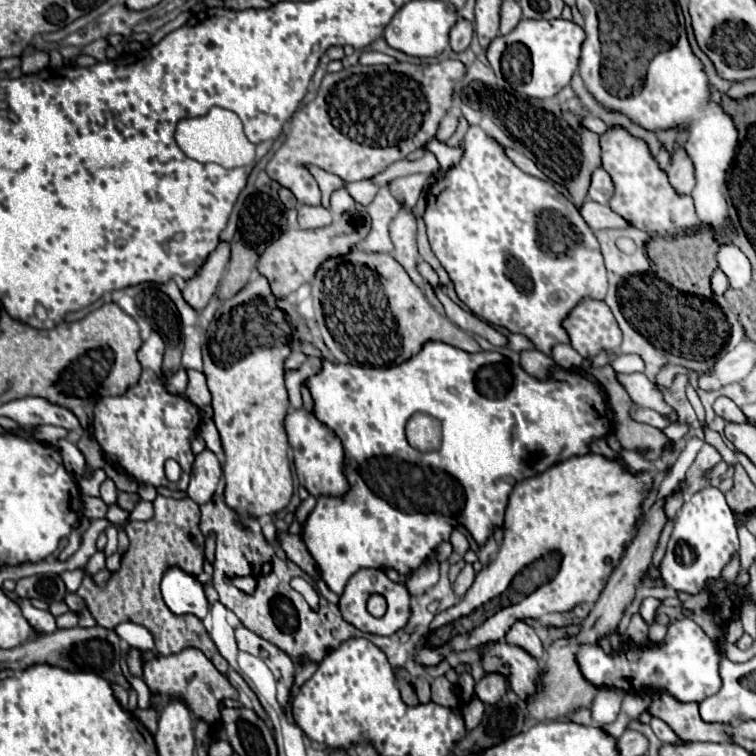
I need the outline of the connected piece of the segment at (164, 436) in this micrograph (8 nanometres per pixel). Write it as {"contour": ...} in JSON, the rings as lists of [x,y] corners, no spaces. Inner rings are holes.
{"contour":[[[152,331],[150,339],[144,341],[144,345],[138,351],[138,361],[142,365],[142,377],[138,385],[128,389],[120,397],[104,397],[96,403],[94,437],[100,443],[106,459],[120,471],[134,477],[138,483],[148,483],[154,487],[164,485],[170,489],[186,491],[190,481],[190,469],[194,463],[190,437],[200,427],[200,409],[190,401],[186,401],[184,397],[170,395],[164,389],[164,375],[160,369],[162,353],[164,353],[164,343],[160,335]],[[170,457],[176,459],[182,467],[182,477],[176,483],[168,481],[164,473],[164,461]]]}

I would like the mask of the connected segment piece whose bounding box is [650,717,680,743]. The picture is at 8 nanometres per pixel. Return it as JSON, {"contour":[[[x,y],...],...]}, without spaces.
{"contour":[[[652,717],[650,727],[652,727],[652,731],[656,733],[656,737],[658,737],[660,741],[666,741],[666,743],[680,743],[680,739],[676,737],[676,733],[674,733],[662,719]]]}

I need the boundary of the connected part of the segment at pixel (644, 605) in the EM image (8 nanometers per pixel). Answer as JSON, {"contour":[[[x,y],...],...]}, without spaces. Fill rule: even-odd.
{"contour":[[[644,599],[640,606],[640,613],[642,613],[642,619],[648,623],[648,625],[652,625],[656,619],[658,619],[658,607],[660,607],[662,603],[660,601],[656,601],[656,599]]]}

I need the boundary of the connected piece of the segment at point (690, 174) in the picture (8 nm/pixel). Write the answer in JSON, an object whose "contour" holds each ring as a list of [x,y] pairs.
{"contour":[[[682,145],[672,155],[672,163],[668,167],[668,177],[670,177],[672,187],[676,187],[676,191],[680,191],[680,193],[692,193],[692,189],[696,185],[694,165]]]}

